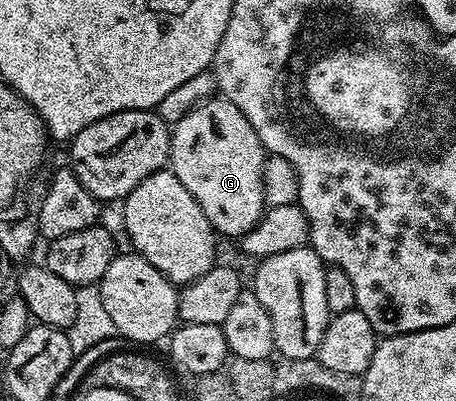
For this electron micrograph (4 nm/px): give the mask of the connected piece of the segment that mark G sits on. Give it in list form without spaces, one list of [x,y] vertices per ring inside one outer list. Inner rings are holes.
[[[212,97],[206,103],[200,103],[181,121],[171,127],[171,157],[169,169],[193,193],[197,205],[201,205],[201,213],[209,217],[211,226],[220,236],[235,235],[242,237],[257,225],[263,216],[265,204],[263,202],[263,160],[265,152],[253,125],[228,99]]]

